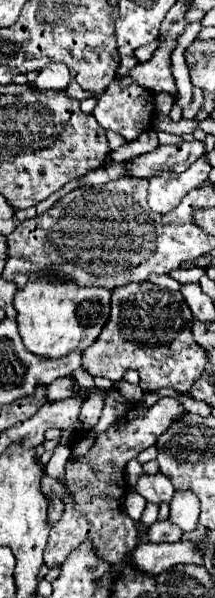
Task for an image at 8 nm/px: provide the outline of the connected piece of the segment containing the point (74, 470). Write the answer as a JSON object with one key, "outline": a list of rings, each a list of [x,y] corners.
{"outline":[[[160,398],[160,402],[156,402],[156,404],[144,414],[144,418],[140,418],[140,416],[130,416],[130,418],[122,418],[122,420],[118,420],[116,424],[112,424],[104,434],[98,436],[96,444],[92,446],[92,450],[90,450],[86,456],[80,456],[80,458],[74,458],[74,456],[72,456],[72,458],[68,460],[68,464],[66,464],[66,482],[68,482],[68,490],[72,492],[74,498],[68,498],[68,496],[66,496],[64,486],[62,486],[58,480],[54,480],[54,478],[50,478],[50,476],[44,476],[44,478],[42,478],[42,492],[44,492],[46,496],[48,496],[48,494],[58,496],[58,498],[62,498],[62,500],[66,502],[64,514],[62,514],[62,518],[52,526],[50,536],[48,536],[48,544],[46,544],[46,550],[44,550],[44,562],[46,562],[48,568],[62,566],[62,562],[68,558],[68,554],[70,554],[74,548],[78,548],[78,546],[80,546],[84,540],[88,540],[88,538],[94,542],[98,556],[104,558],[106,562],[122,562],[124,556],[130,554],[130,552],[136,548],[138,538],[140,538],[140,536],[138,536],[138,524],[136,524],[128,514],[124,514],[124,512],[120,510],[120,498],[122,498],[124,492],[126,492],[126,474],[124,474],[124,472],[126,472],[126,464],[128,464],[134,456],[138,456],[142,450],[154,446],[156,440],[158,440],[174,422],[178,422],[184,414],[186,414],[186,408],[180,404],[180,400],[176,400],[176,398]]]}

